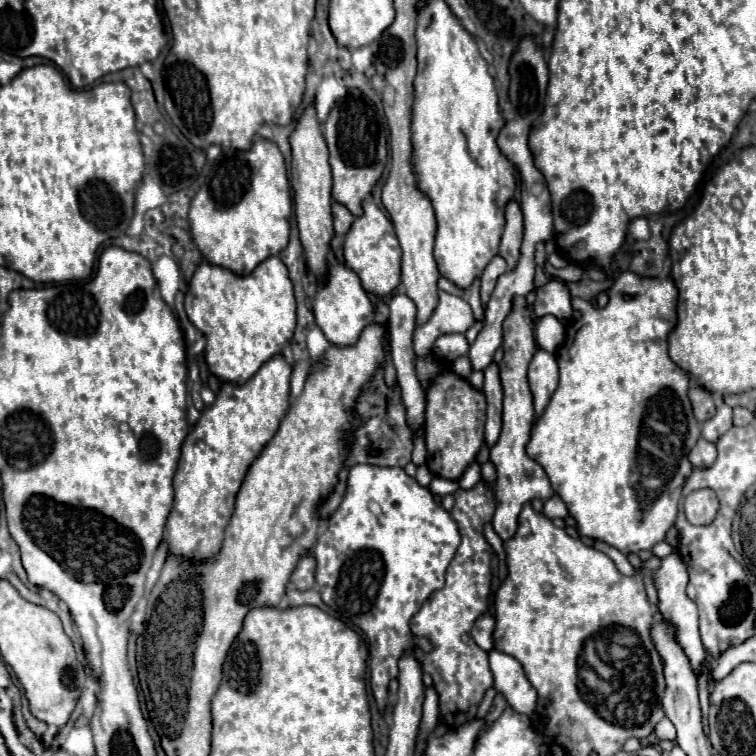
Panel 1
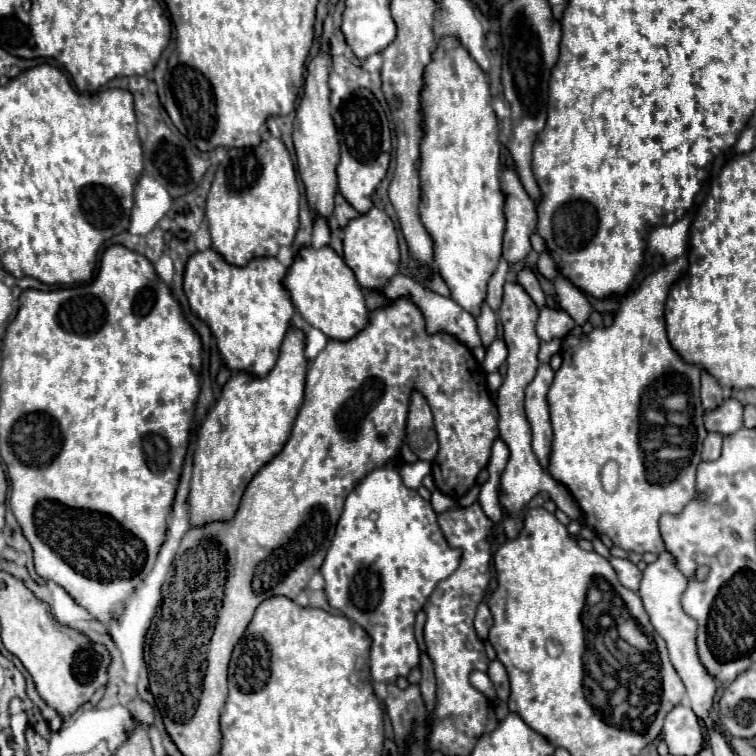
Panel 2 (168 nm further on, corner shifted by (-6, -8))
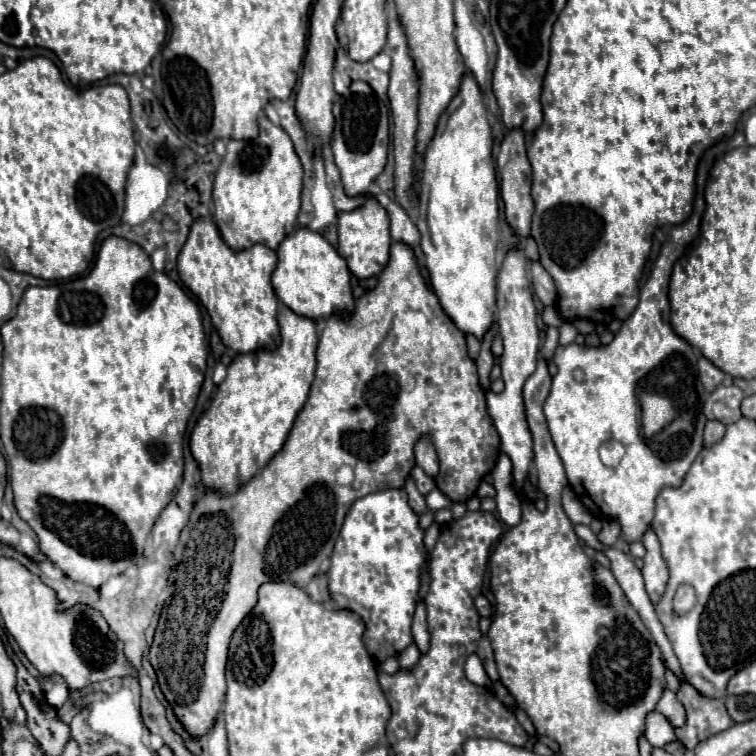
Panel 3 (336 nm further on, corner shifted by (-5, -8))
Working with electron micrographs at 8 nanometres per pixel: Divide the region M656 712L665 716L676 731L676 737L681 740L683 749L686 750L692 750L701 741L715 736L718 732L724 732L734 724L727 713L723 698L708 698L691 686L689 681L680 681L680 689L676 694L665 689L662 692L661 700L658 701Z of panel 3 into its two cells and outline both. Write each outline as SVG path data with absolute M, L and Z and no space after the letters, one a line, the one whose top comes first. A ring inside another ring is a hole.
M680 681L676 696L686 711L686 724L675 730L683 749L692 750L701 741L724 732L734 724L723 698L708 698L691 686L689 681Z
M669 689L662 692L661 700L658 701L656 712L663 714L674 730L686 724L686 711L677 699L675 693Z

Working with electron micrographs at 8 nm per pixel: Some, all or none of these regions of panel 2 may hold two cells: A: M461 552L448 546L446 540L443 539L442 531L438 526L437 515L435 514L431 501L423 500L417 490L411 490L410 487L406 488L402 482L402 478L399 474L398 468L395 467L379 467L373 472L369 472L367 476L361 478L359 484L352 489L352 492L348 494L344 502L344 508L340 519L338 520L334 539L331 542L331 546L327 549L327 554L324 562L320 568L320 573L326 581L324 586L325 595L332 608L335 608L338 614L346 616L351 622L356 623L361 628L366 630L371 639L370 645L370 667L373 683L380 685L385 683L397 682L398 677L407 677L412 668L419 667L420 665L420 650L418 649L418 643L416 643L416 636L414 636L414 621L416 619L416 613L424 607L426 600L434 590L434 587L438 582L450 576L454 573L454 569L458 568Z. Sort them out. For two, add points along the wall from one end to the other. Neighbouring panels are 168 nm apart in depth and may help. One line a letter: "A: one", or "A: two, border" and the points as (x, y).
A: one

